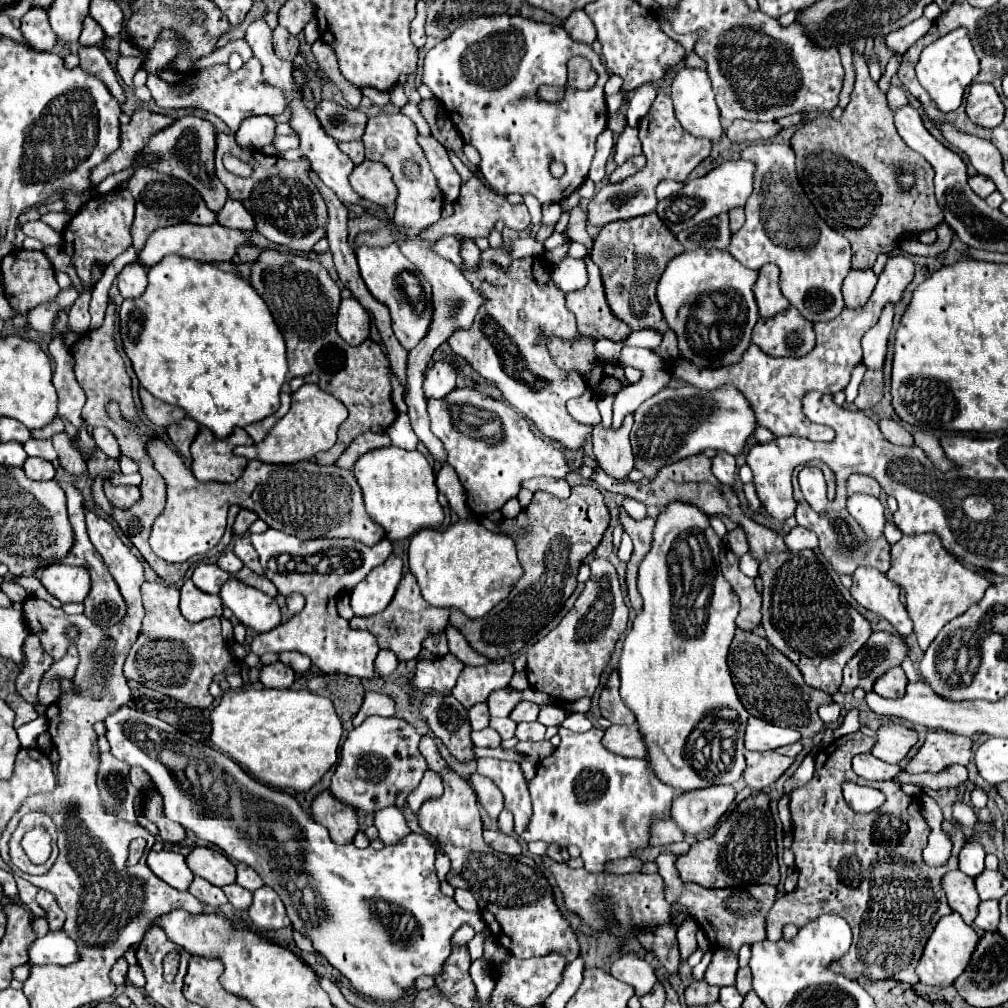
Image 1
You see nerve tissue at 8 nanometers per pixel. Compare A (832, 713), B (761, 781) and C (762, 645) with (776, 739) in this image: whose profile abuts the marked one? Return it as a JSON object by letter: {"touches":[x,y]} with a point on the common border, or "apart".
{"A":"apart","B":{"touches":[759,751]},"C":{"touches":[778,724]}}

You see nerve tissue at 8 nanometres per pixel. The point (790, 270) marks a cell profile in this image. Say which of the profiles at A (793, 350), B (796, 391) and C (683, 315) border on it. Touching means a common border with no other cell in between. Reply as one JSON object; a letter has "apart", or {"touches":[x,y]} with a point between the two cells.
{"A":{"touches":[802,314]},"B":{"touches":[830,318]},"C":{"touches":[739,261]}}

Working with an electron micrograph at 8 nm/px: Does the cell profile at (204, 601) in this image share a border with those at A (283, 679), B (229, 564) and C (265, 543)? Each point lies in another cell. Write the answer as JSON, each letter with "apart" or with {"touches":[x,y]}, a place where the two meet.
{"A":"apart","B":"apart","C":"apart"}

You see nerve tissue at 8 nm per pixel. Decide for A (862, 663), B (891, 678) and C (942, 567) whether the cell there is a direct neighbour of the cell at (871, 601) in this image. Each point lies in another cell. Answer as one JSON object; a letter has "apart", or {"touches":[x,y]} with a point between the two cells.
{"A":{"touches":[898,633]},"B":"apart","C":{"touches":[908,614]}}

